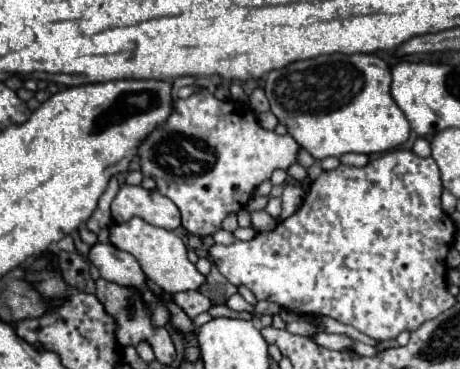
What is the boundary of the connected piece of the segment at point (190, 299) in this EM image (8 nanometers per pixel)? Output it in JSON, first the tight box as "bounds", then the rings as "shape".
{"bounds":[174,292,212,320],"shape":[[[178,292],[178,294],[174,294],[174,302],[176,302],[192,320],[194,320],[198,314],[202,314],[202,312],[208,312],[210,306],[212,306],[210,298],[206,298],[206,296],[200,294],[200,292]]]}

